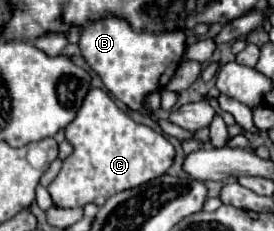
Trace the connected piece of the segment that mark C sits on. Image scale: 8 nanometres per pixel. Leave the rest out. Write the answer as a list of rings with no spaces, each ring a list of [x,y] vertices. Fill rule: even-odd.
[[[91,87],[87,91],[83,105],[77,111],[77,117],[65,127],[65,139],[73,145],[75,151],[63,161],[63,169],[59,171],[55,181],[49,185],[49,193],[53,197],[53,203],[63,209],[83,207],[87,203],[101,205],[109,197],[113,197],[125,189],[133,189],[133,187],[139,187],[141,183],[157,179],[171,167],[173,155],[175,155],[173,145],[161,133],[155,133],[151,127],[139,125],[133,119],[129,123],[127,115],[115,105],[115,101],[109,97],[109,93],[103,89],[97,89],[97,87]]]

